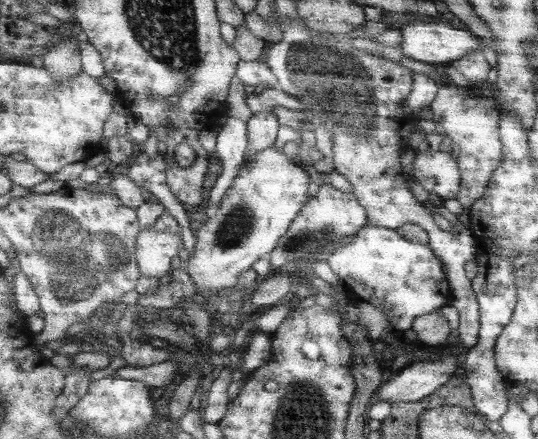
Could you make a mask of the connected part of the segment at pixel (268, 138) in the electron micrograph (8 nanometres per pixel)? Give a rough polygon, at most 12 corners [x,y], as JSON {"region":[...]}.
{"region":[[273,112],[252,115],[247,123],[246,160],[273,147],[280,129]]}

